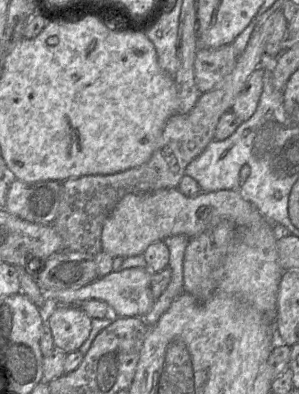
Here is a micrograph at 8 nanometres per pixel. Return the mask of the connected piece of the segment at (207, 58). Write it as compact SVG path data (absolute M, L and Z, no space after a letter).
M232 44L215 49L199 48L194 62L195 83L201 94L211 91L232 72L237 61Z

